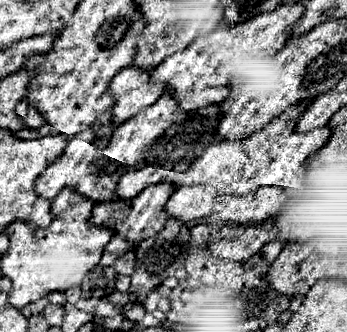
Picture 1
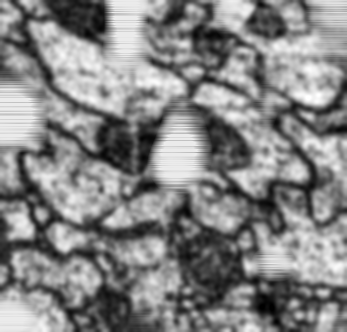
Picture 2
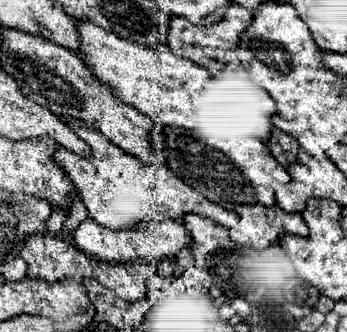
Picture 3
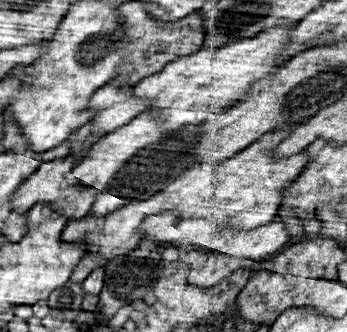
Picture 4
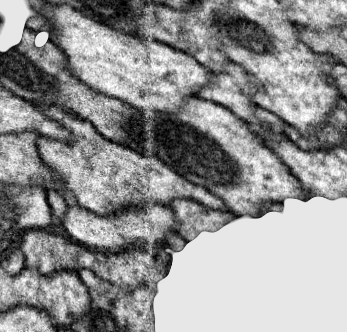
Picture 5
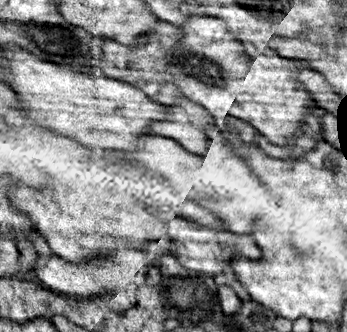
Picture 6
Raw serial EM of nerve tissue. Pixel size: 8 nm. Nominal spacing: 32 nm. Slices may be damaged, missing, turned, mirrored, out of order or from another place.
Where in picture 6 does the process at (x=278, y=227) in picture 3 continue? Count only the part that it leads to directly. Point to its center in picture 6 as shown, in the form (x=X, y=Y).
(x=207, y=252)

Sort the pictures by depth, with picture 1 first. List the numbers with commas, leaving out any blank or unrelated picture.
1, 4, 3, 6, 5, 2

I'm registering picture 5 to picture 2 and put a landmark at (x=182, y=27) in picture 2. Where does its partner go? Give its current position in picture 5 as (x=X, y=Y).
(x=197, y=11)

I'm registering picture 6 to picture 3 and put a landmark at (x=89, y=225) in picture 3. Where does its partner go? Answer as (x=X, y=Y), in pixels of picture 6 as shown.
(x=56, y=265)

